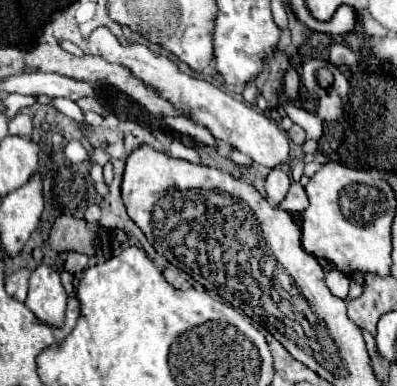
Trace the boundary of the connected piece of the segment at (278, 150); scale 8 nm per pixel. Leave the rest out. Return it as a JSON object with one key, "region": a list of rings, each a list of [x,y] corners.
{"region":[[[97,28],[91,34],[89,42],[99,46],[99,52],[105,60],[119,62],[119,64],[127,66],[145,84],[157,88],[157,92],[161,92],[161,96],[165,96],[173,106],[183,110],[197,124],[205,126],[217,140],[223,140],[229,146],[237,148],[239,152],[251,156],[251,160],[255,164],[261,164],[261,166],[267,166],[267,168],[277,168],[279,164],[289,160],[289,140],[287,140],[287,136],[277,128],[277,124],[271,118],[261,114],[255,106],[247,106],[245,102],[235,100],[233,96],[229,96],[221,88],[217,88],[217,86],[213,86],[213,84],[209,84],[201,78],[193,78],[193,76],[183,74],[177,68],[175,62],[171,62],[165,56],[157,56],[155,52],[151,52],[143,44],[121,46],[119,40],[107,28]]]}

